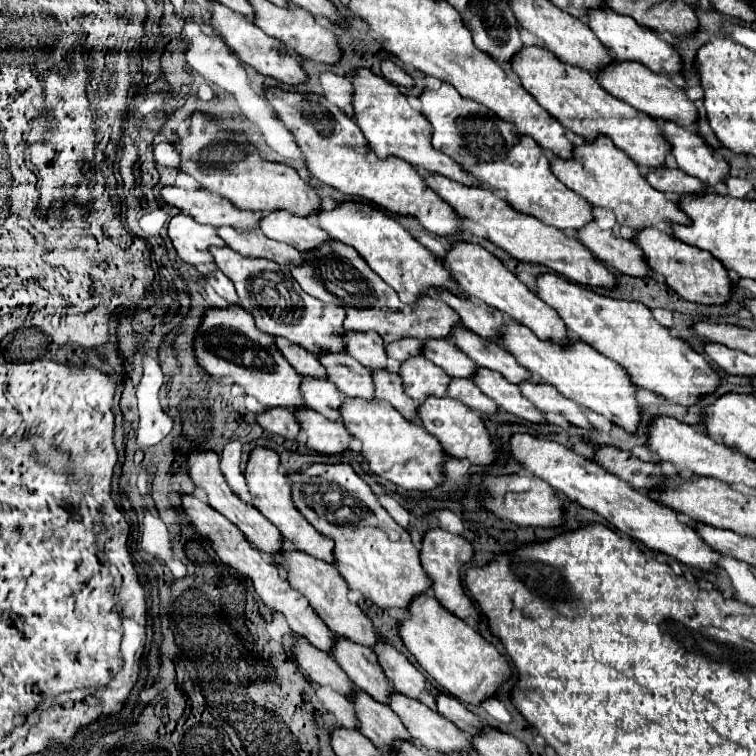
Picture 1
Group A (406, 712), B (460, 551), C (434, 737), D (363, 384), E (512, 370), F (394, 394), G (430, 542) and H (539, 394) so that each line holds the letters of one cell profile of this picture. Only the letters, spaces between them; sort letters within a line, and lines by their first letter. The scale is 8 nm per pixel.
A C
B G
D
E
F
H

